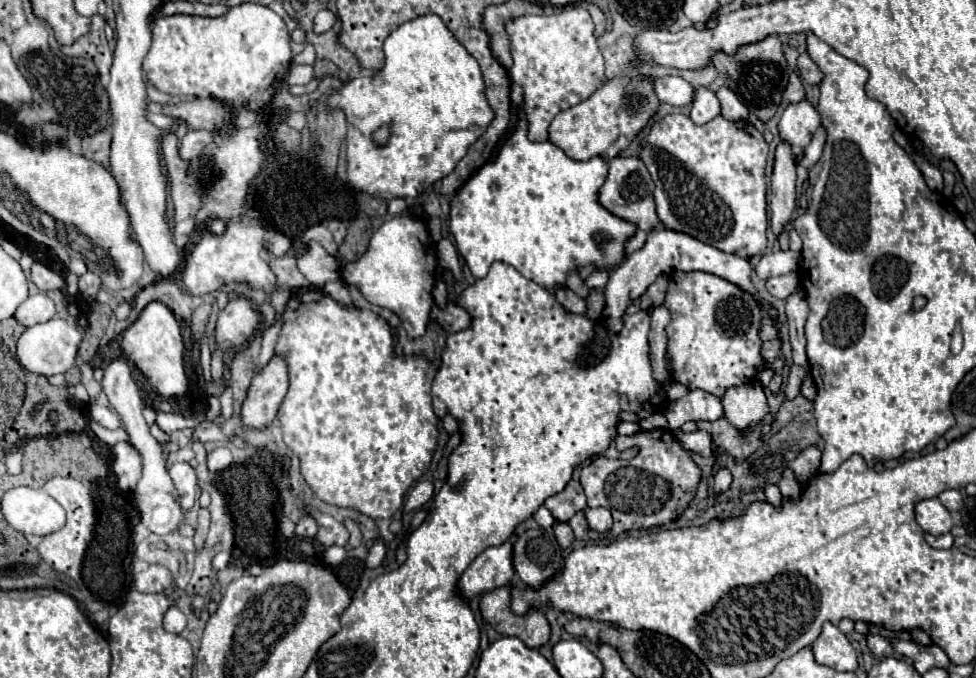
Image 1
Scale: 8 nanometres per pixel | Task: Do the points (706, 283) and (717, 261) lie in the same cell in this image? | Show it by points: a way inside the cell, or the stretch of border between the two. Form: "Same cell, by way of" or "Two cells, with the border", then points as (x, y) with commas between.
Two cells, with the border (669, 276), (675, 271), (700, 271), (714, 274), (714, 276), (719, 276), (731, 282), (740, 290), (751, 294), (766, 314)

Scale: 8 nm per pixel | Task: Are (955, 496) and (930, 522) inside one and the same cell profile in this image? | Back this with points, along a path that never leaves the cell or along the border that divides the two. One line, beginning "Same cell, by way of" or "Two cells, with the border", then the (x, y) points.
Two cells, with the border (938, 497), (938, 500), (940, 500), (940, 502), (942, 502), (942, 504), (949, 511), (951, 511)

